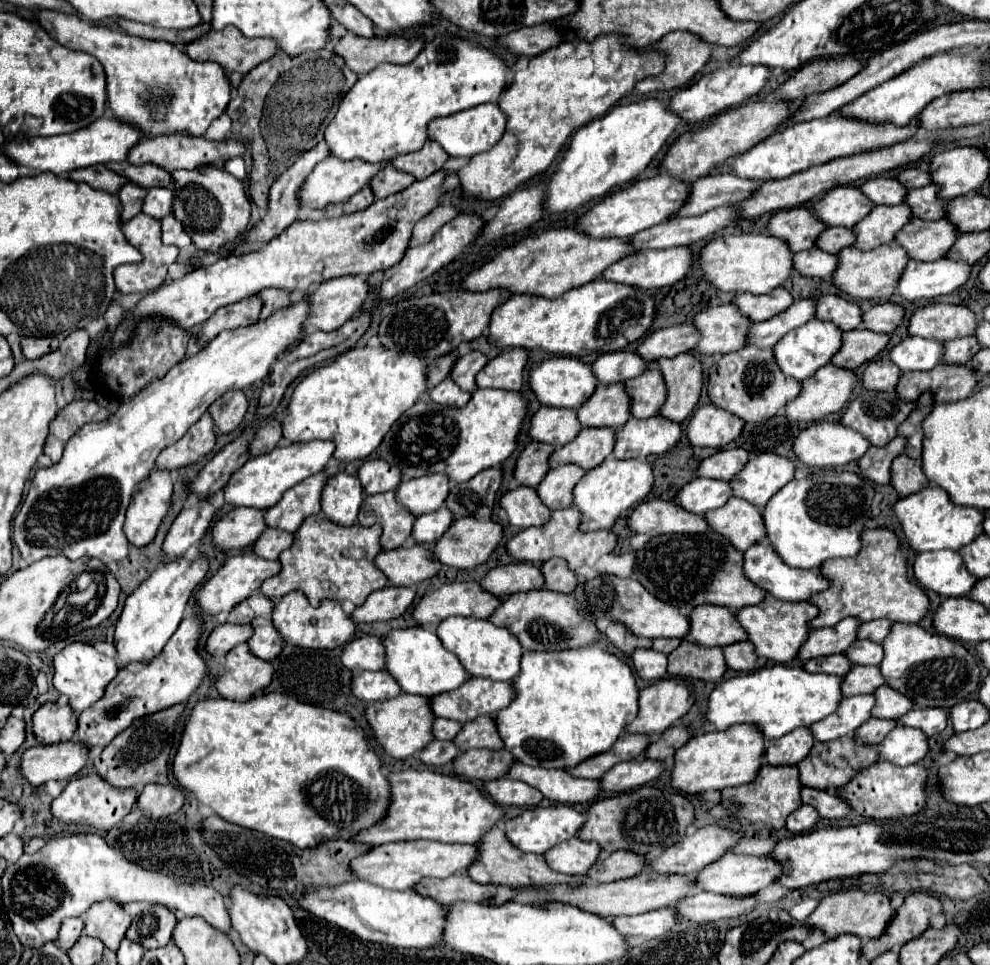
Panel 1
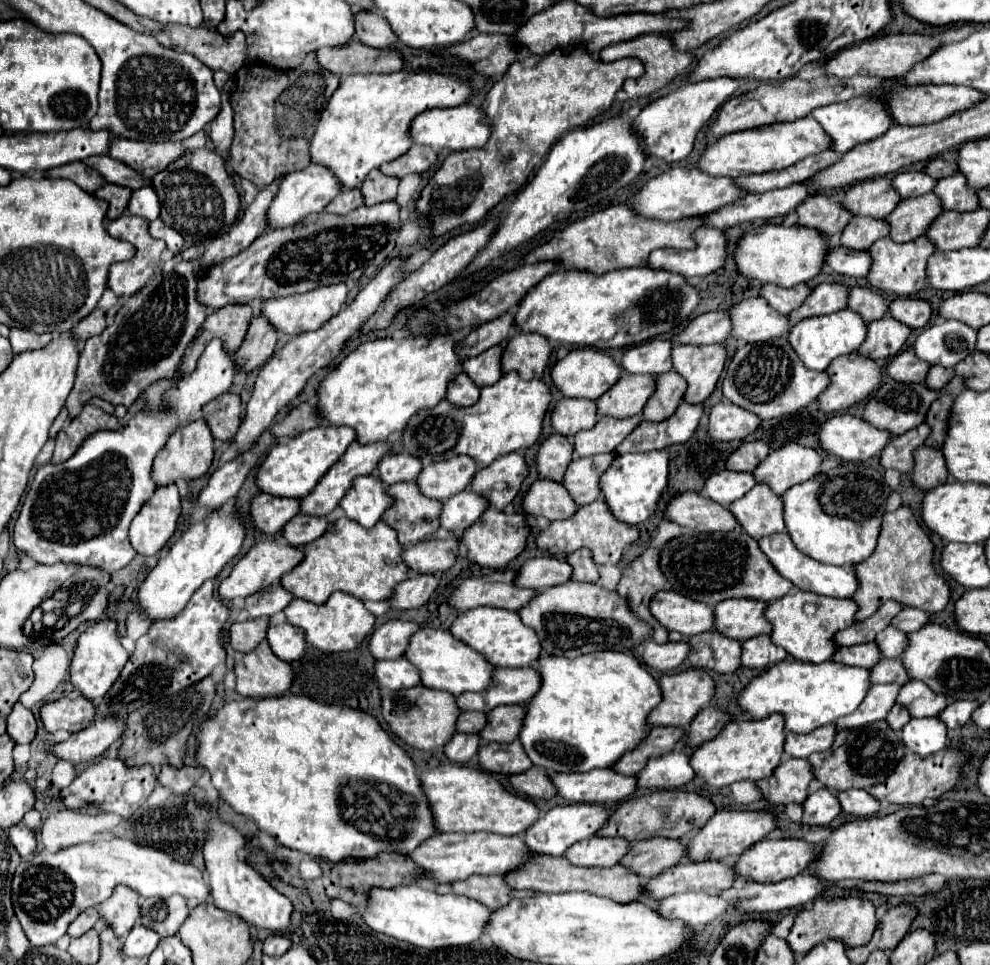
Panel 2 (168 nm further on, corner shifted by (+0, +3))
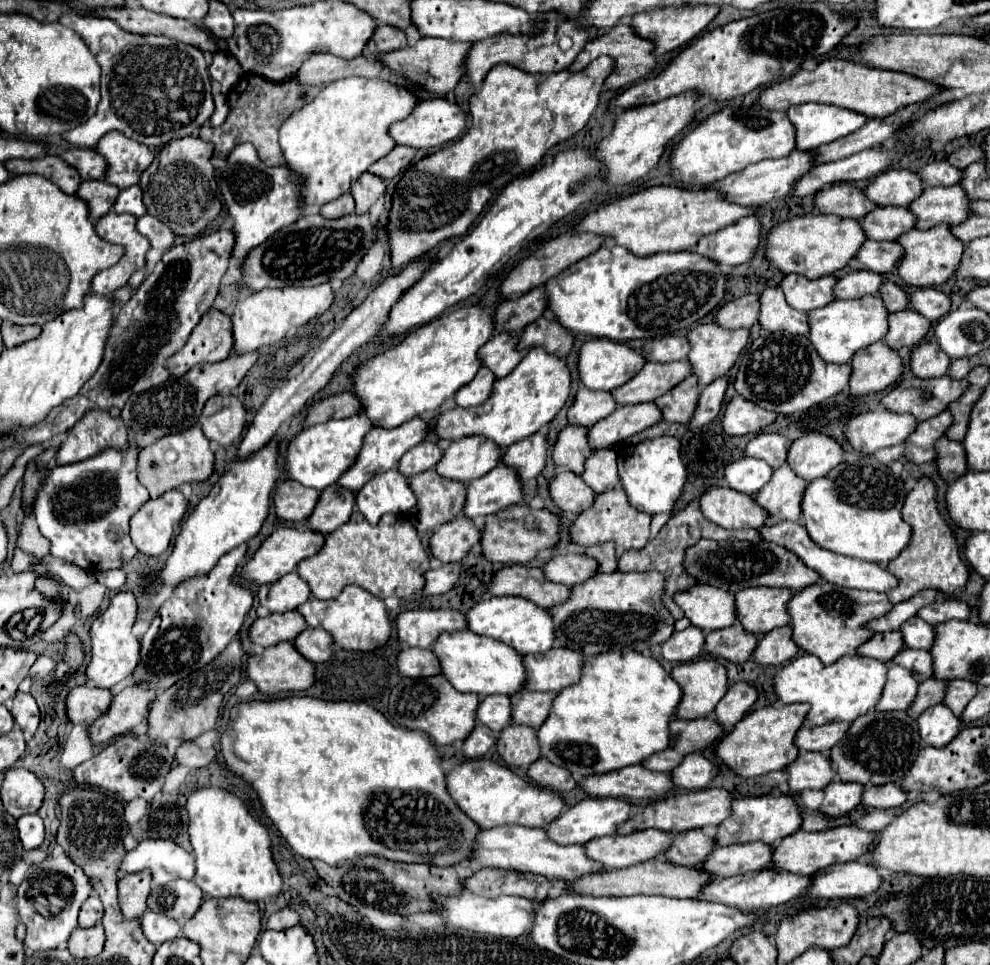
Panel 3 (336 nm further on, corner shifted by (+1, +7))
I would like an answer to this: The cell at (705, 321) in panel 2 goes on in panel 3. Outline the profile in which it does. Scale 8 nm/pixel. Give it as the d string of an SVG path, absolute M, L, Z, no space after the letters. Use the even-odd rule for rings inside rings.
M757 294L731 300L717 310L713 322L723 330L751 328L757 322L757 300L759 300Z

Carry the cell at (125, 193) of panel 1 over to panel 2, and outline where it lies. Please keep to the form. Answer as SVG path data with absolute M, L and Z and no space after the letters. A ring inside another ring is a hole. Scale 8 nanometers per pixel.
M104 184L104 186L100 186L100 188L94 192L94 196L108 202L106 218L108 218L108 220L114 220L114 218L118 218L118 216L122 214L122 210L128 206L128 200L130 200L130 196L132 196L132 190L122 188L122 186L116 186L116 184Z

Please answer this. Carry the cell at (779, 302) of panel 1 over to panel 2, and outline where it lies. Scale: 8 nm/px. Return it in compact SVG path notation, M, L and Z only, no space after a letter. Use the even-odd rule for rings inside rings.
M766 284L762 288L760 296L766 298L770 302L770 306L774 310L778 310L780 314L790 314L794 308L804 304L804 300L808 298L810 292L812 292L812 288L808 284L798 284L794 288L776 288L774 284Z

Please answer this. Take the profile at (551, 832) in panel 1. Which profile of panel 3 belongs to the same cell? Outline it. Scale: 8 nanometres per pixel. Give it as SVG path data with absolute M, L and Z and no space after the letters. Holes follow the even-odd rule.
M585 798L581 802L577 802L575 806L567 808L565 812L561 812L559 818L555 818L547 828L547 836L557 842L557 844L585 844L591 838L599 838L599 836L607 836L607 834L615 834L617 828L629 818L631 812L631 804L625 800L617 800L617 798Z

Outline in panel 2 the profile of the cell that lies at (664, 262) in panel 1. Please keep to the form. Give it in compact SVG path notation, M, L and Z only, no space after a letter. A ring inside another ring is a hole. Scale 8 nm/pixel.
M702 226L694 234L694 238L698 242L698 246L694 250L660 248L658 252L650 254L648 266L678 272L686 278L708 276L708 274L720 270L726 264L726 256L728 256L726 232L720 228Z

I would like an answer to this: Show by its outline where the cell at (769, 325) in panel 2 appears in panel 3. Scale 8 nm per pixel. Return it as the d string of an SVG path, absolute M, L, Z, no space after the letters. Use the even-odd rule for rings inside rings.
M767 288L759 296L759 326L769 332L807 334L807 314L789 308L779 288Z

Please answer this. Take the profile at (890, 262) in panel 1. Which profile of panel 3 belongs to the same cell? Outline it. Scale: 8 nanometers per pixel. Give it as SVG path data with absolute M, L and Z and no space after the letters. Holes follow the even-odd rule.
M947 224L929 228L925 230L909 230L905 234L901 234L897 240L897 244L901 244L903 248L903 256L897 262L895 270L897 276L913 288L927 288L927 286L939 286L943 282L947 282L947 278L951 278L953 268L957 268L959 260L961 260L961 252L963 252L963 242L957 240L951 234L951 228Z

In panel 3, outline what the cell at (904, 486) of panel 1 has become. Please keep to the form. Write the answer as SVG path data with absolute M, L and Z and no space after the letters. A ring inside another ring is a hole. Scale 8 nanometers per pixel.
M939 438L935 442L935 452L937 452L935 466L937 466L939 476L945 482L953 482L953 480L957 480L959 476L963 476L967 472L967 468L965 468L965 450L963 450L961 442Z

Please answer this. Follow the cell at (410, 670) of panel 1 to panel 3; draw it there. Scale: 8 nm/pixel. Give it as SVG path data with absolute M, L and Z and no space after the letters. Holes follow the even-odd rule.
M457 630L457 632L441 632L431 646L431 652L437 656L441 664L441 676L453 684L459 692L471 692L477 696L489 696L489 694L505 694L511 696L521 690L523 686L523 664L521 654L513 652L507 644L477 636L469 630Z

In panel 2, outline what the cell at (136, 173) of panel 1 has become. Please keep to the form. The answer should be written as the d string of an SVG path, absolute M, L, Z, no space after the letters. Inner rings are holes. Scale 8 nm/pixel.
M108 154L102 156L90 156L84 160L84 164L88 164L90 168L94 168L96 172L102 174L102 178L110 184L118 184L118 186L126 186L130 190L136 190L140 186L150 184L150 180L142 180L140 174L136 174L134 170L126 168L126 164L110 158Z

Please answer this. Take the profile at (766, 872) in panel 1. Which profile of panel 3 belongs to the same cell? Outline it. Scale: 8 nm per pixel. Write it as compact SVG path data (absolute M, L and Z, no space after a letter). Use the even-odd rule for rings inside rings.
M837 826L837 828L829 828L823 832L815 832L815 834L805 832L805 830L797 830L795 834L783 838L773 848L771 866L777 870L785 870L785 872L801 874L801 876L811 876L829 864L857 860L859 856L863 856L871 848L873 840L875 840L875 836L871 832L865 832L865 830L859 830L853 826Z

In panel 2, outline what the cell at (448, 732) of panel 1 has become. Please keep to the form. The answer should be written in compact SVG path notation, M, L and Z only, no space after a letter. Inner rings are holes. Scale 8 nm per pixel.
M462 712L458 718L458 732L480 732L488 724L484 712Z

